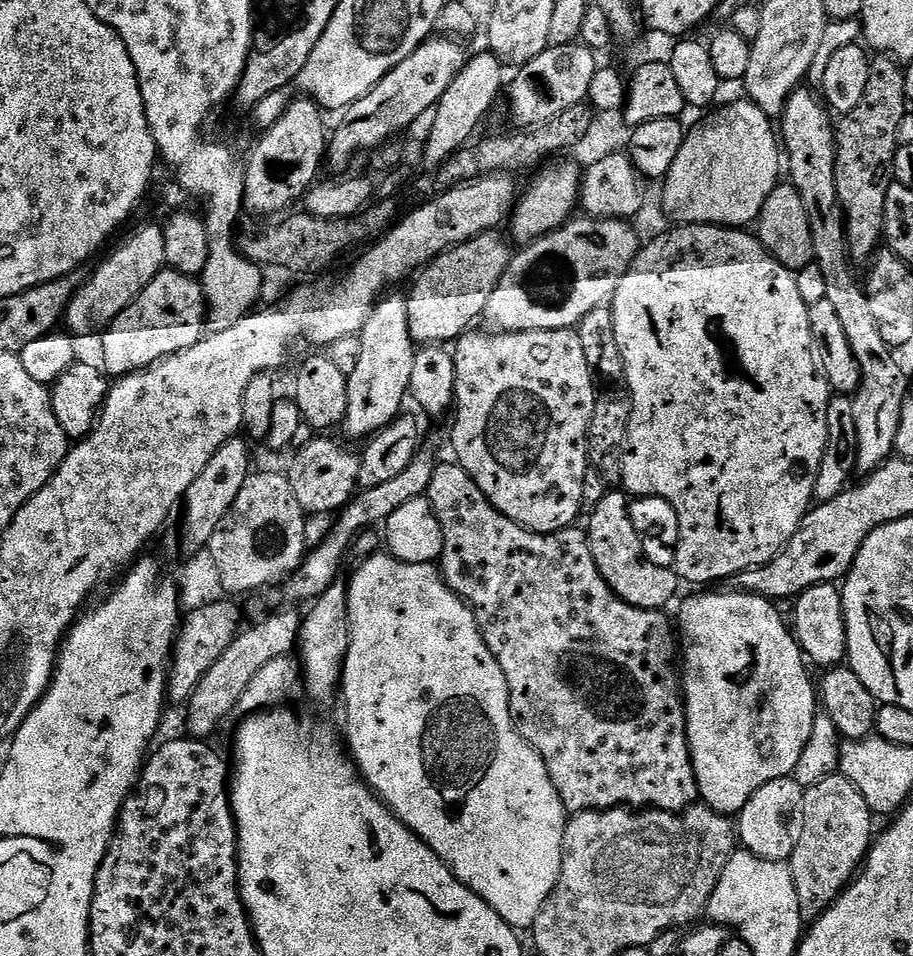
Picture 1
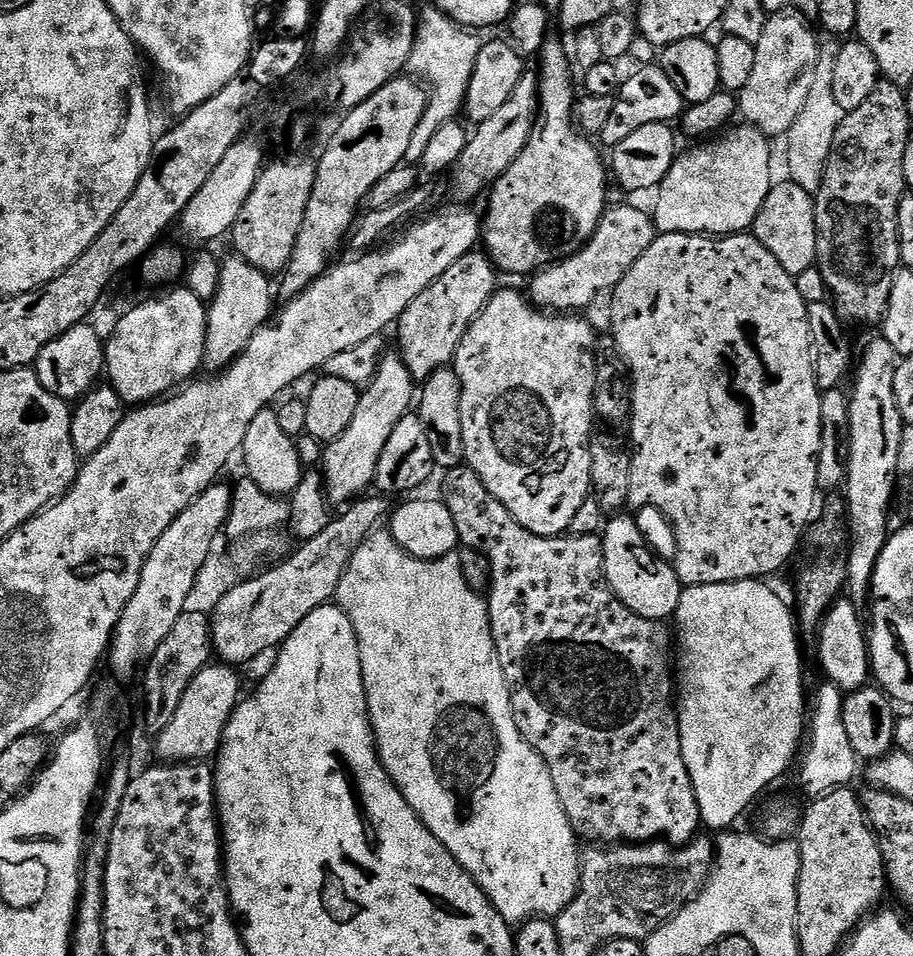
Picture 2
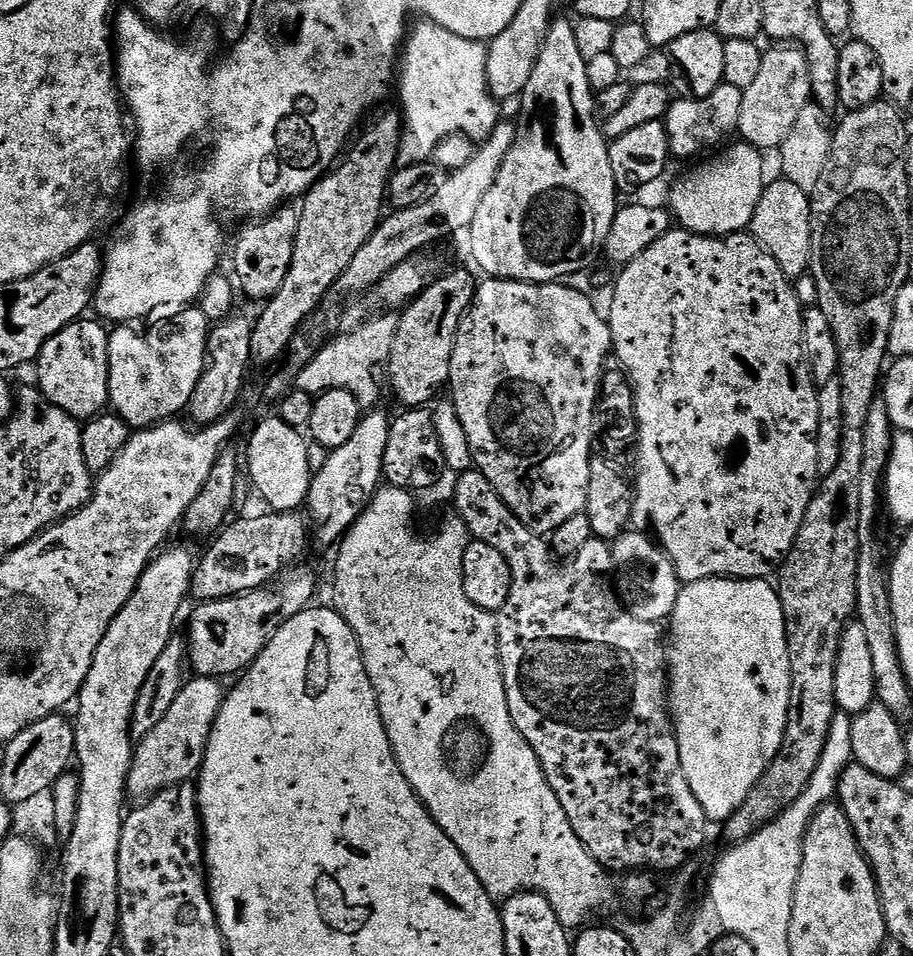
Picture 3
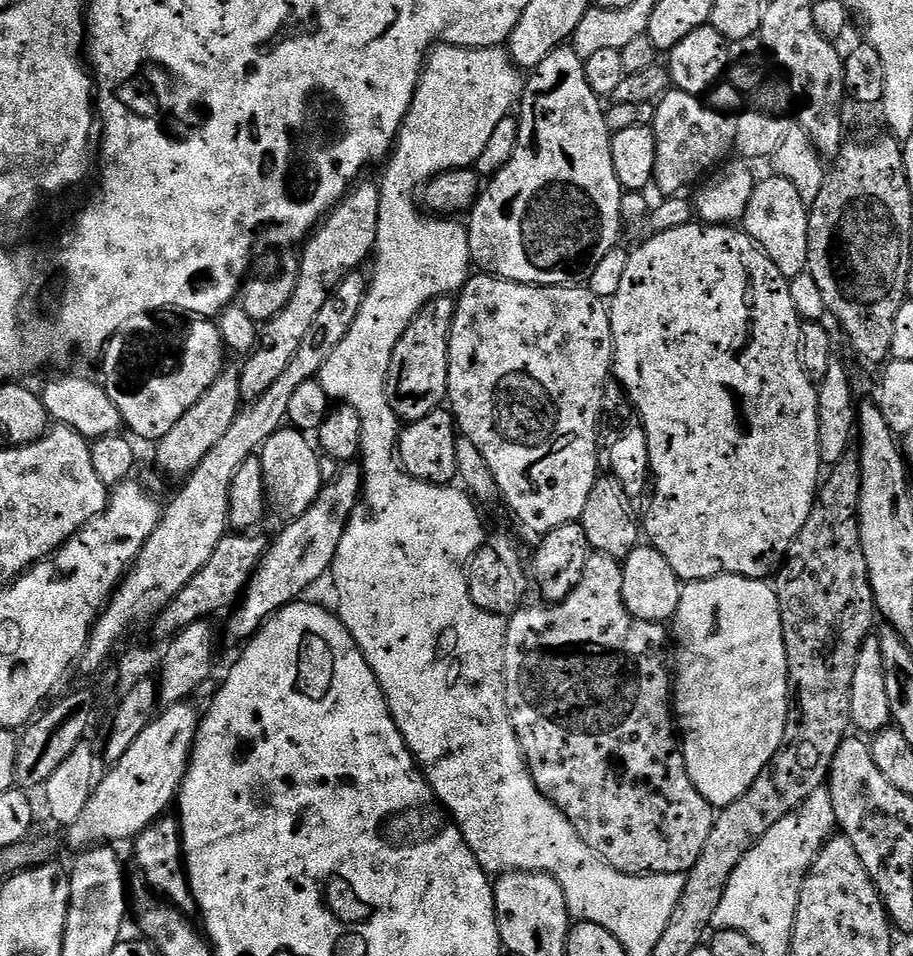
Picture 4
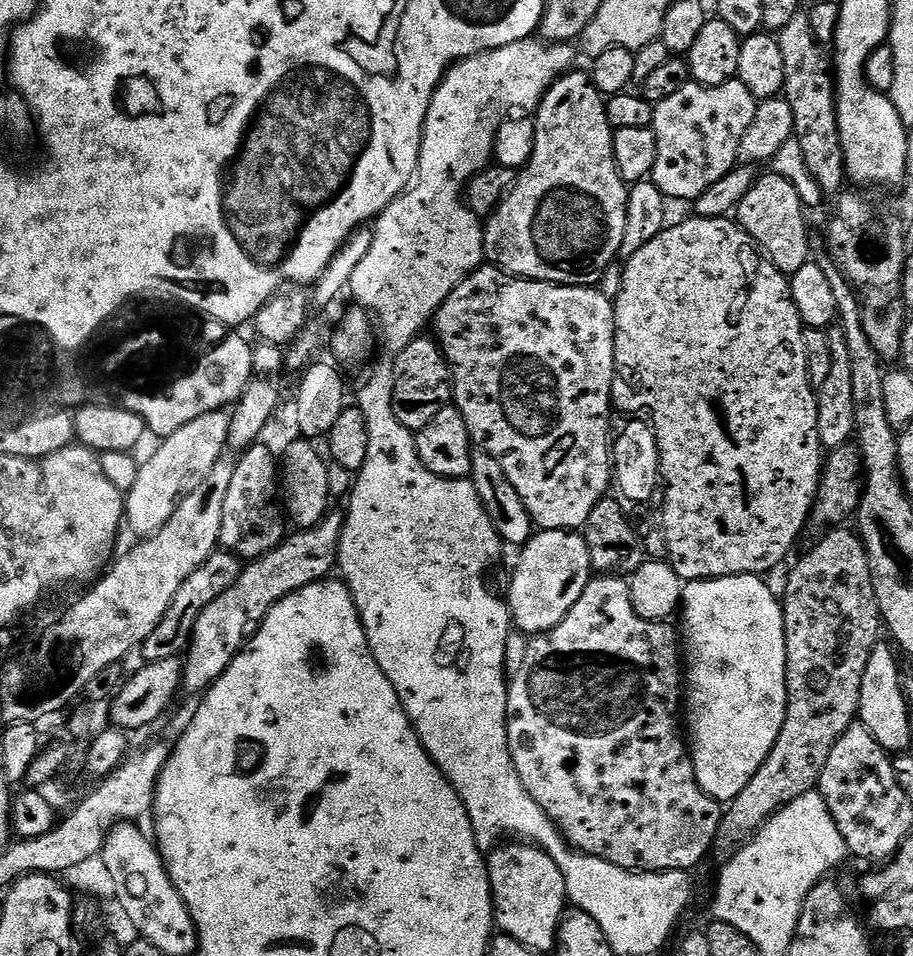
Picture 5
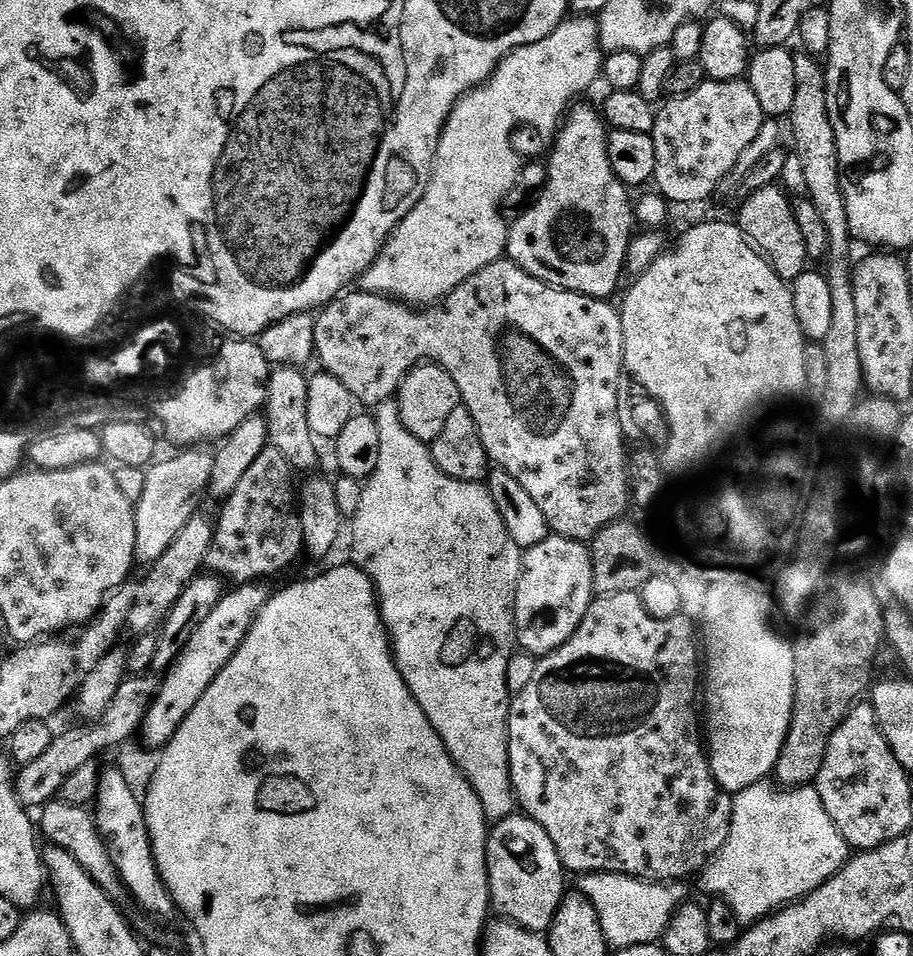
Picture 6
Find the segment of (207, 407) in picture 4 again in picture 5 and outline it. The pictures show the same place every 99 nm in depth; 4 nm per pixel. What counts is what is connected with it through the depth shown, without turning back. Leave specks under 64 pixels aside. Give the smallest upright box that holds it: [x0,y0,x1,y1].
[124,411,230,537]

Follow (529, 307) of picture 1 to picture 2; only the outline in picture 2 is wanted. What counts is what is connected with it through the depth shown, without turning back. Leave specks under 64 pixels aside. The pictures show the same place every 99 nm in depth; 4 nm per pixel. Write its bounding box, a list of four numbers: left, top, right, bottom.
[529,206,658,312]

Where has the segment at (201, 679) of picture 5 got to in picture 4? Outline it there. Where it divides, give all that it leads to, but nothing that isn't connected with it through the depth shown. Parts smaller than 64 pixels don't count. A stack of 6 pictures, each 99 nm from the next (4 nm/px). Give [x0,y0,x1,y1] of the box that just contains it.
[227,463,364,642]

